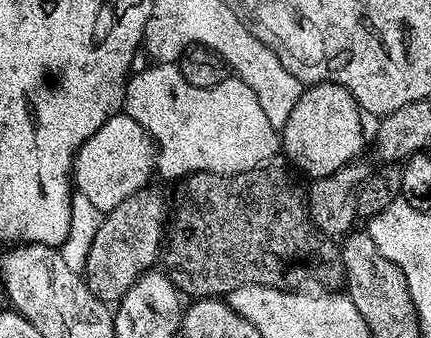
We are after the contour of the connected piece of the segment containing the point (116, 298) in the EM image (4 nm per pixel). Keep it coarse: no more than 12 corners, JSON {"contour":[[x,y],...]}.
{"contour":[[140,188],[100,221],[85,284],[119,303],[157,263],[170,200]]}

